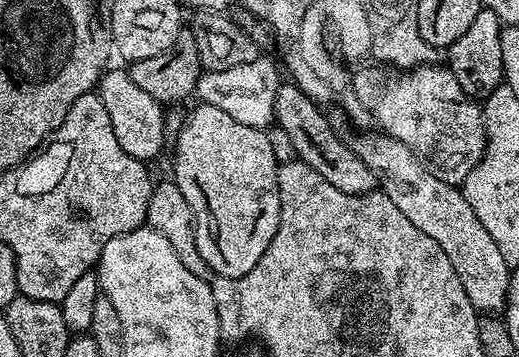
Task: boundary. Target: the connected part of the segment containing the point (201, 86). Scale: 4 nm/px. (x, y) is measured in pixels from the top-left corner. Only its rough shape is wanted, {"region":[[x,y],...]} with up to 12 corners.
{"region":[[275,64],[203,71],[195,95],[240,124],[274,122]]}

